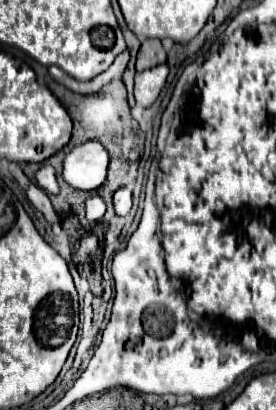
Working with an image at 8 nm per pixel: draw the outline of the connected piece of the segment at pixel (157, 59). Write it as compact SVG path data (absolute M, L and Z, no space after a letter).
M145 39L139 49L139 55L137 55L137 71L157 67L165 61L167 61L167 53L165 53L161 41L159 39Z

